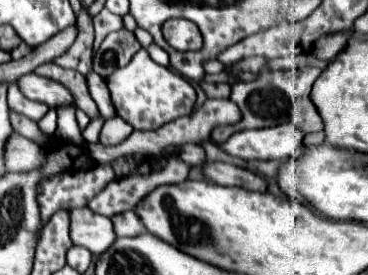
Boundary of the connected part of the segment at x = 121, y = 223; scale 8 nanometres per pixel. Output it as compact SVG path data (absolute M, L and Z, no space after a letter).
M126 211L126 213L114 215L112 221L114 221L114 231L118 233L118 237L138 237L146 231L146 227L142 225L136 211Z

